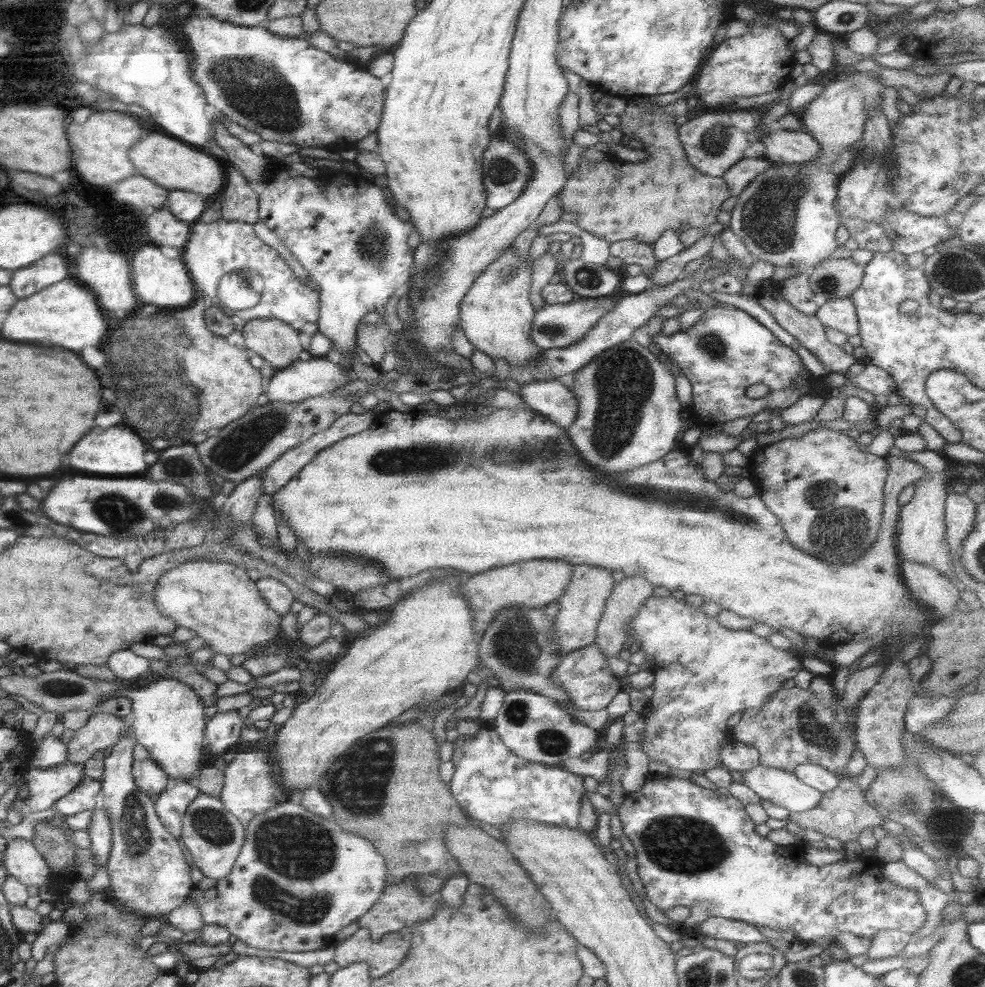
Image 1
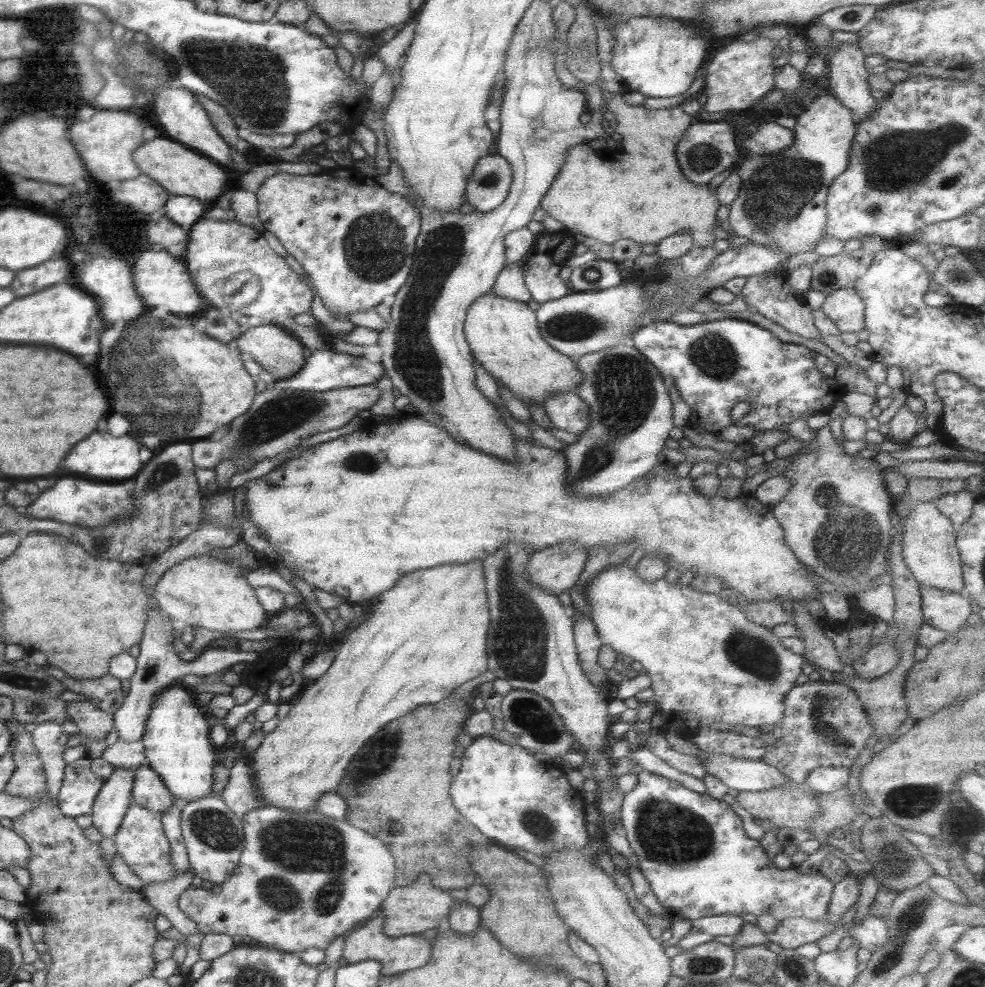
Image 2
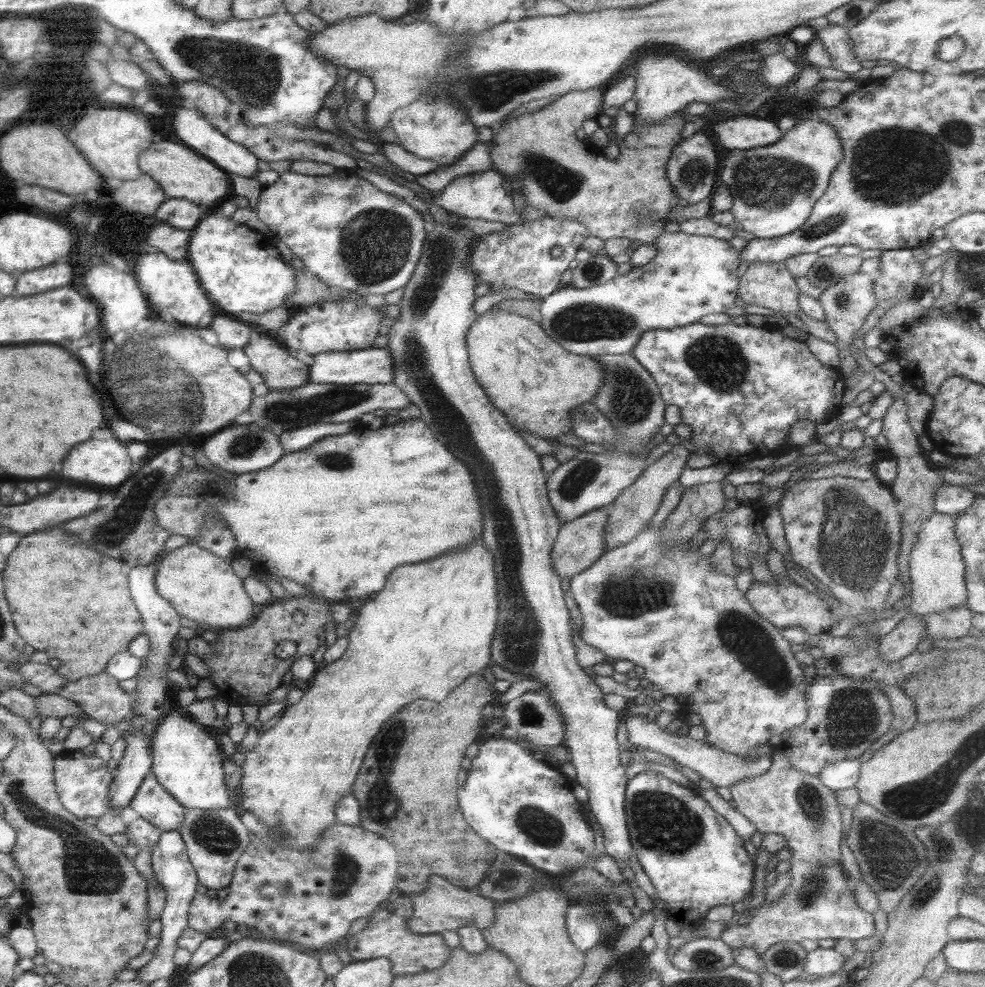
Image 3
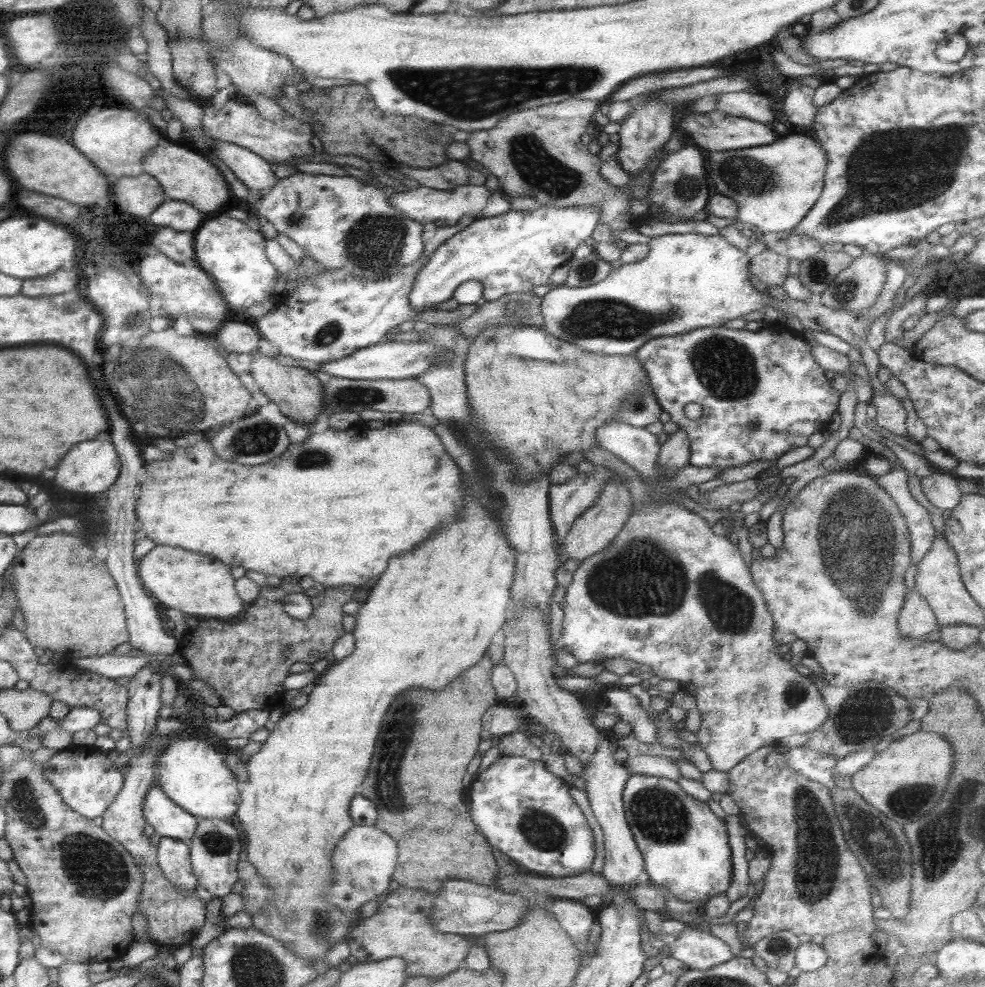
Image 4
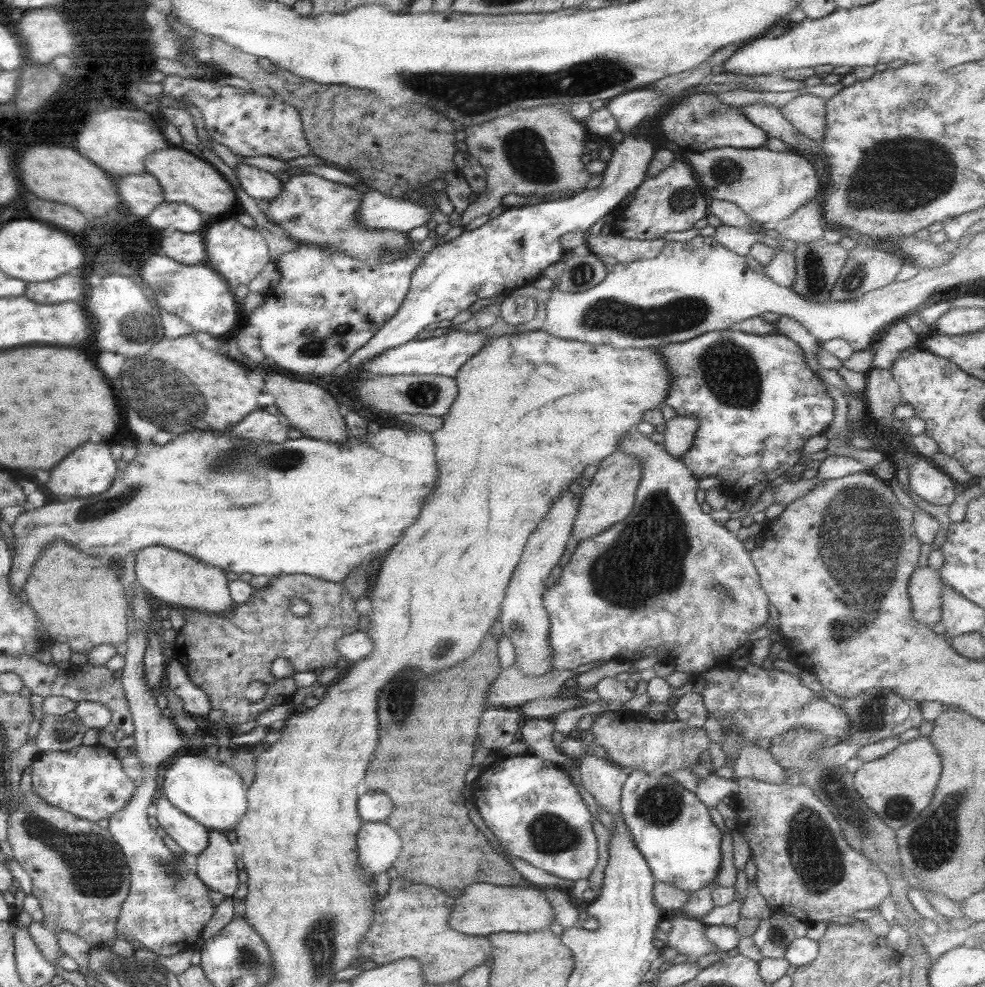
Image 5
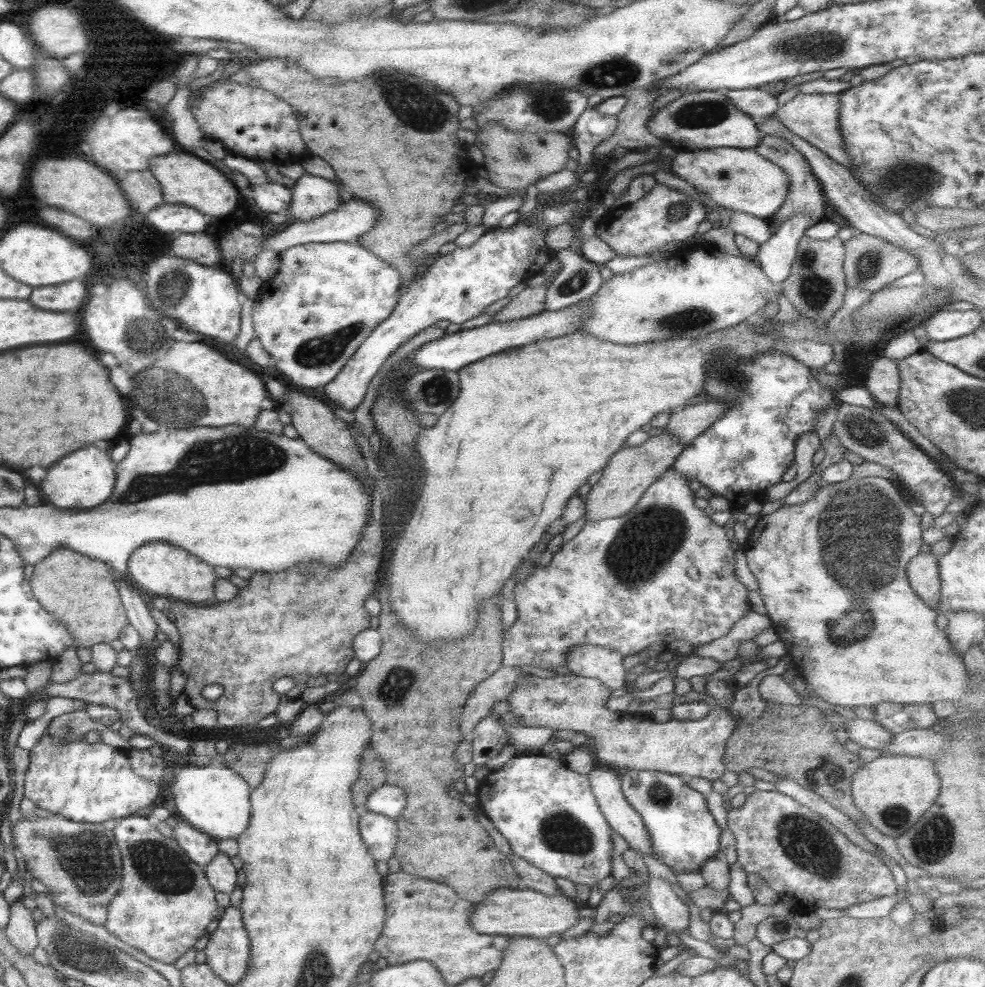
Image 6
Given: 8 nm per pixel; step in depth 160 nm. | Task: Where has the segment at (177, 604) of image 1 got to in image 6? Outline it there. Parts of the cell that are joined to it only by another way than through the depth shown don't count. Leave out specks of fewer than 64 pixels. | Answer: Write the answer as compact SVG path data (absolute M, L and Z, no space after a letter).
M148 542L135 549L127 559L125 575L148 595L195 605L215 603L213 583L216 575L213 567L166 542Z

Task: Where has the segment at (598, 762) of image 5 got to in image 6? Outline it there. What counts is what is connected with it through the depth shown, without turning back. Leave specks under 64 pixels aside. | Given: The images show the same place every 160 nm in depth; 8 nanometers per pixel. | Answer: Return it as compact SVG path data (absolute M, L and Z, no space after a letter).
M591 769L586 774L589 790L596 800L598 809L601 811L603 818L606 820L608 827L616 832L627 842L631 850L650 854L656 859L656 856L650 851L650 840L643 826L641 817L637 814L632 806L626 801L620 789L620 772L613 769Z

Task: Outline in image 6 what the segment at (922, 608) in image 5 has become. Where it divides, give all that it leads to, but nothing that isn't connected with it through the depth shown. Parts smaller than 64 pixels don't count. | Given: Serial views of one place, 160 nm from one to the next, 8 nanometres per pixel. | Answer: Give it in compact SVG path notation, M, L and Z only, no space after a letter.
M920 551L906 564L905 576L913 593L935 610L939 598L938 557Z

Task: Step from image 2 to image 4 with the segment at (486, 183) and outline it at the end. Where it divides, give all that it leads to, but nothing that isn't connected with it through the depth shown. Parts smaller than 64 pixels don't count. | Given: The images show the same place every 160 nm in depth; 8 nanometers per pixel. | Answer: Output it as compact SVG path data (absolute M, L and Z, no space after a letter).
M490 184L456 186L449 190L435 190L424 186L415 189L387 194L389 204L405 218L415 222L445 222L453 225L461 216L472 216L473 219L491 218L505 214L510 210L510 198Z

